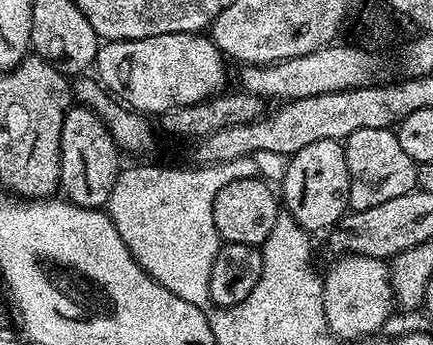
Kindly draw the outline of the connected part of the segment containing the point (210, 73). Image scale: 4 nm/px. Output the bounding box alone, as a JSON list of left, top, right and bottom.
[95,32,227,115]

